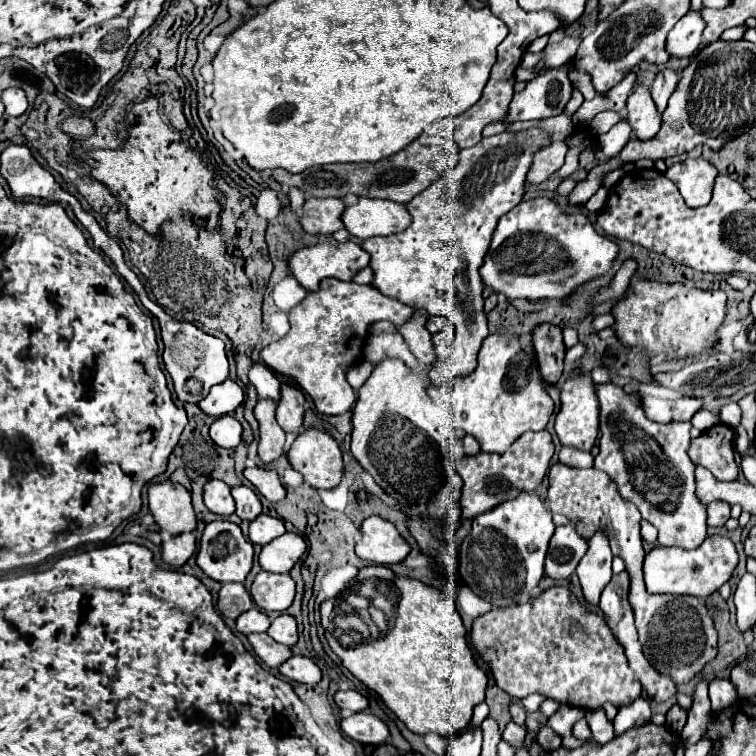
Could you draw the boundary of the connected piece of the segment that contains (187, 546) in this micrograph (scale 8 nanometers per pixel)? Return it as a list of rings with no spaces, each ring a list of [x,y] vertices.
[[[195,532],[181,534],[181,536],[175,536],[175,538],[169,538],[163,542],[161,558],[171,568],[179,568],[193,556],[195,548],[197,548],[195,546]]]

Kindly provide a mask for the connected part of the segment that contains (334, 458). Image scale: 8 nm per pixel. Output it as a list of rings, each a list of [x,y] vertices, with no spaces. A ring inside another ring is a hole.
[[[315,428],[303,430],[295,438],[287,460],[315,490],[337,488],[345,472],[339,444],[327,432]]]

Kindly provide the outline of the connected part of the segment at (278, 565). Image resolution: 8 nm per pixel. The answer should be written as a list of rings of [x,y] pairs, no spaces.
[[[285,532],[283,536],[265,544],[261,548],[261,554],[257,560],[259,560],[261,570],[265,570],[265,572],[287,574],[293,568],[293,564],[303,556],[305,550],[307,550],[307,544],[305,544],[303,536]]]

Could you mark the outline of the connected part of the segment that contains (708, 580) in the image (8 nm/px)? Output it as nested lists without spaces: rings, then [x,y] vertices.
[[[709,536],[695,550],[683,548],[663,548],[655,546],[645,554],[643,574],[649,594],[691,594],[697,598],[707,598],[711,592],[719,590],[737,566],[737,550],[729,538]]]

